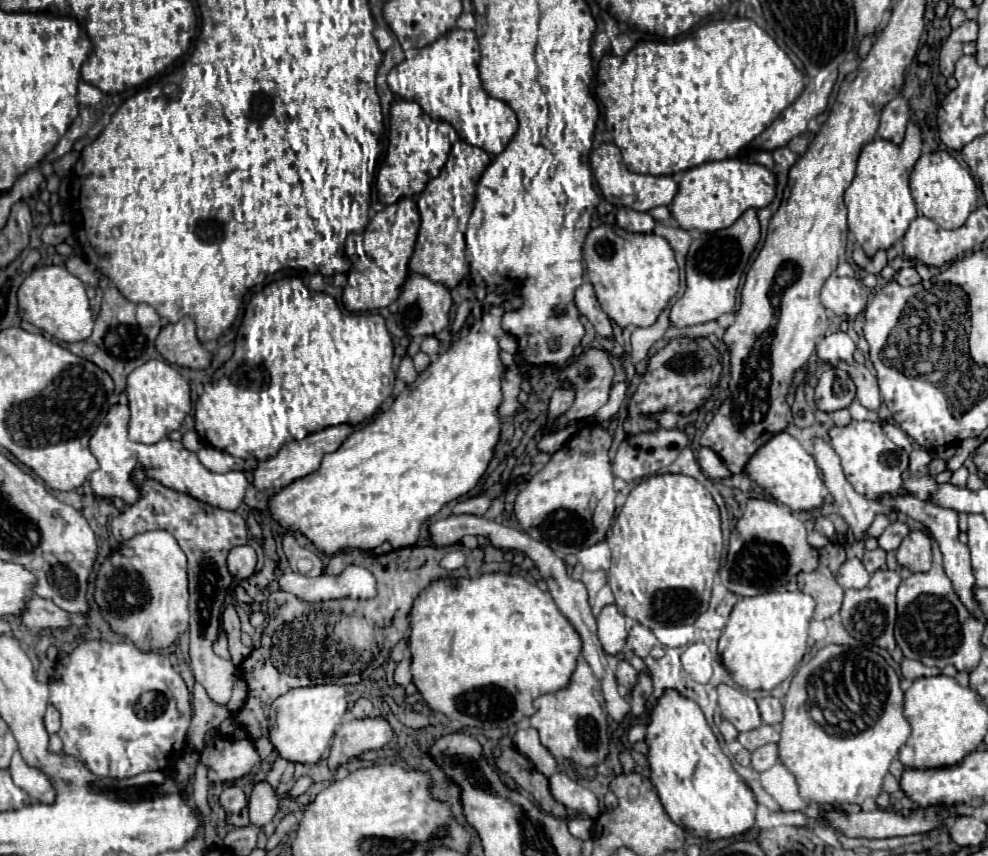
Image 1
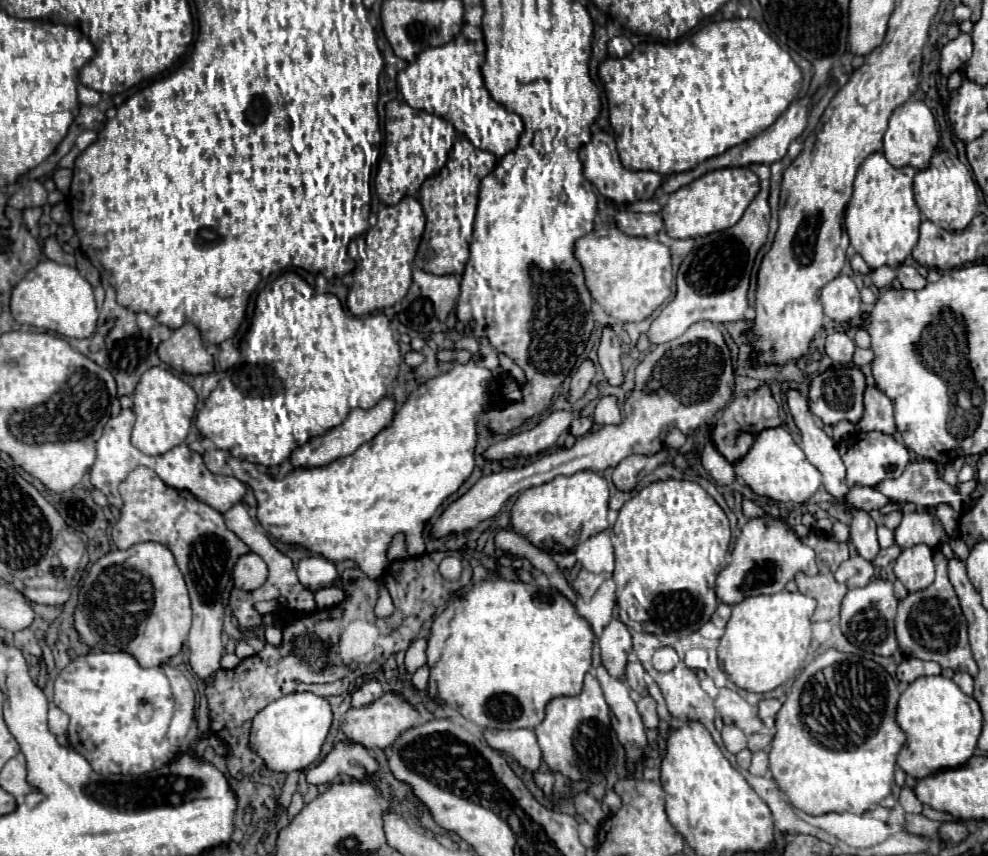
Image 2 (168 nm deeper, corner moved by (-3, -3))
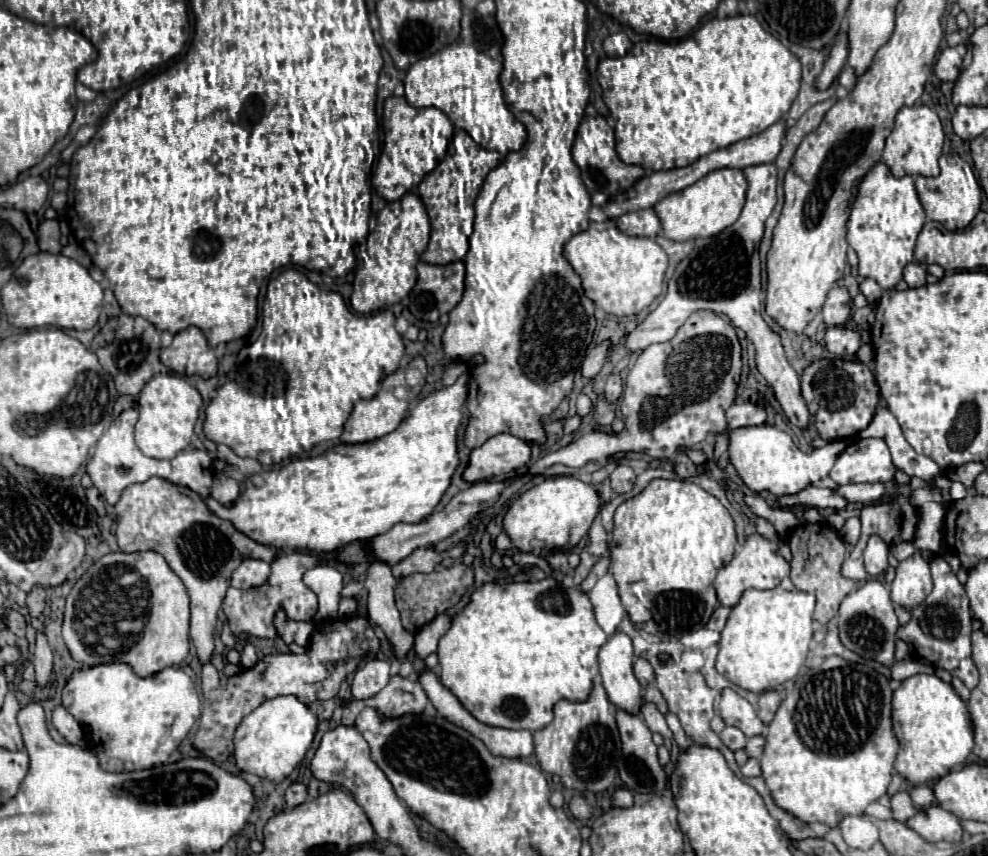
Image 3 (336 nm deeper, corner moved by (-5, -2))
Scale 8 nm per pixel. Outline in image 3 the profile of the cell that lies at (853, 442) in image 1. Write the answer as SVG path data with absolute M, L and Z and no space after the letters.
M862 438L838 456L830 478L844 486L856 482L892 482L894 474L896 466L886 442L882 438Z

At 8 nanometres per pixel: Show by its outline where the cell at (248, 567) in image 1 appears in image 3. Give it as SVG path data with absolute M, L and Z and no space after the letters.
M242 560L232 574L234 588L256 588L262 586L270 576L270 564L264 560Z

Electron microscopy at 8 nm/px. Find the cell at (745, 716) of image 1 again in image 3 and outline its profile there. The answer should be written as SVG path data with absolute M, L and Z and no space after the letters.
M732 688L722 690L718 712L720 712L722 720L726 722L726 726L740 728L748 738L764 732L764 724L758 718L756 710L750 706L748 700L738 696Z

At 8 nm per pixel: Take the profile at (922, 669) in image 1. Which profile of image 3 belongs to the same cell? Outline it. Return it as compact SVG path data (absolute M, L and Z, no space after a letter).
M910 658L900 660L900 662L896 662L896 664L892 666L892 678L894 678L894 680L906 680L906 678L910 678L910 676L914 676L914 674L920 674L920 672L924 672L924 674L934 674L934 668L928 666L928 664L920 664L920 662L916 662L916 660L910 660Z

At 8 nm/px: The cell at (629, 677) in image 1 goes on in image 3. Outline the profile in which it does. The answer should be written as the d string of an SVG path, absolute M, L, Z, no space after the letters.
M638 658L638 660L634 662L634 674L636 674L638 682L640 682L644 688L646 688L650 682L654 682L654 670L652 670L650 662L644 660L644 658Z

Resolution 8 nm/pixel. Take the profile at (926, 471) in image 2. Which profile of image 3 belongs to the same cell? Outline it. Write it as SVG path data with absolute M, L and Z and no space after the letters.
M874 482L874 484L848 484L836 488L840 496L844 496L848 502L872 502L886 494L886 484Z

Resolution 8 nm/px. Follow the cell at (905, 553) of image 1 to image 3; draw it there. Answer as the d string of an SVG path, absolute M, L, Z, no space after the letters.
M920 552L902 560L896 568L896 578L890 588L890 596L894 604L902 604L906 608L914 608L920 604L932 590L930 566L922 558Z

